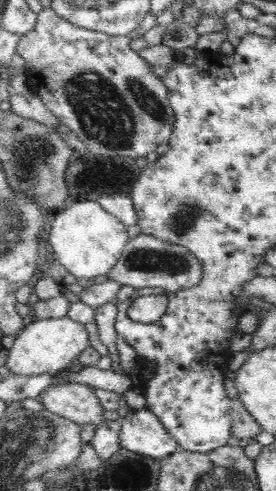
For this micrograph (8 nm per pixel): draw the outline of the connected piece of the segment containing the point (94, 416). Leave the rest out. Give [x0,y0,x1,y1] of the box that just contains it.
[38,383,105,428]

